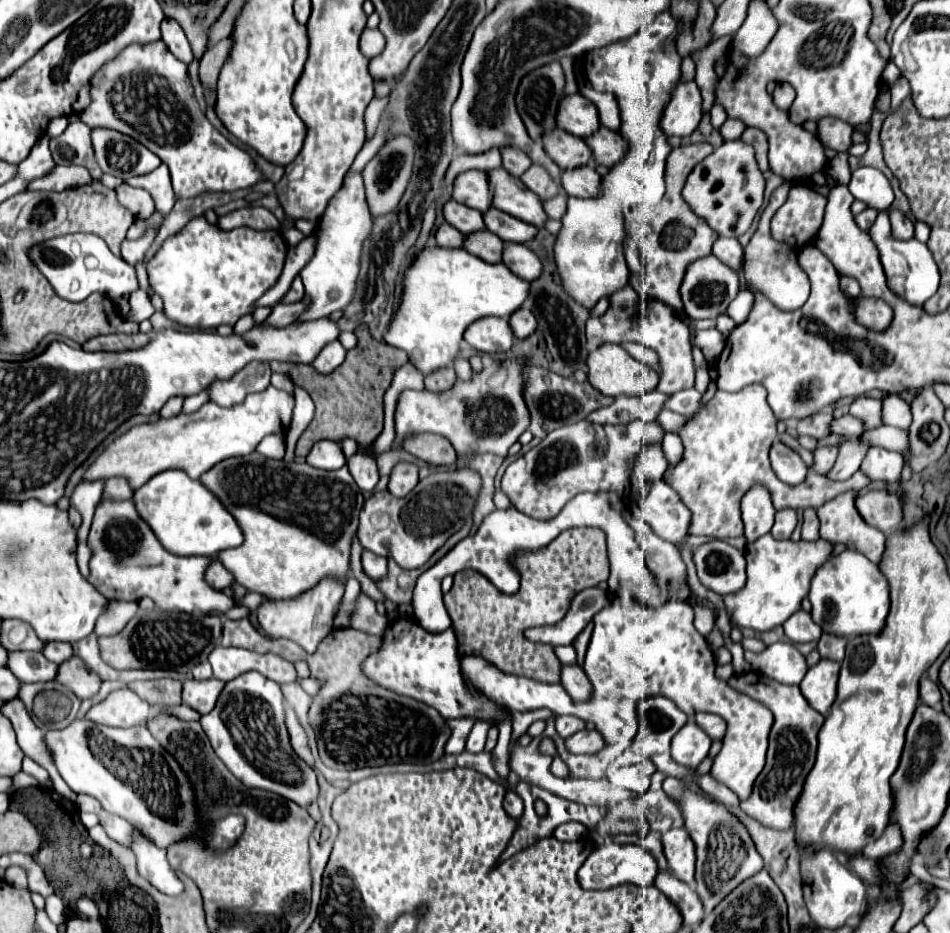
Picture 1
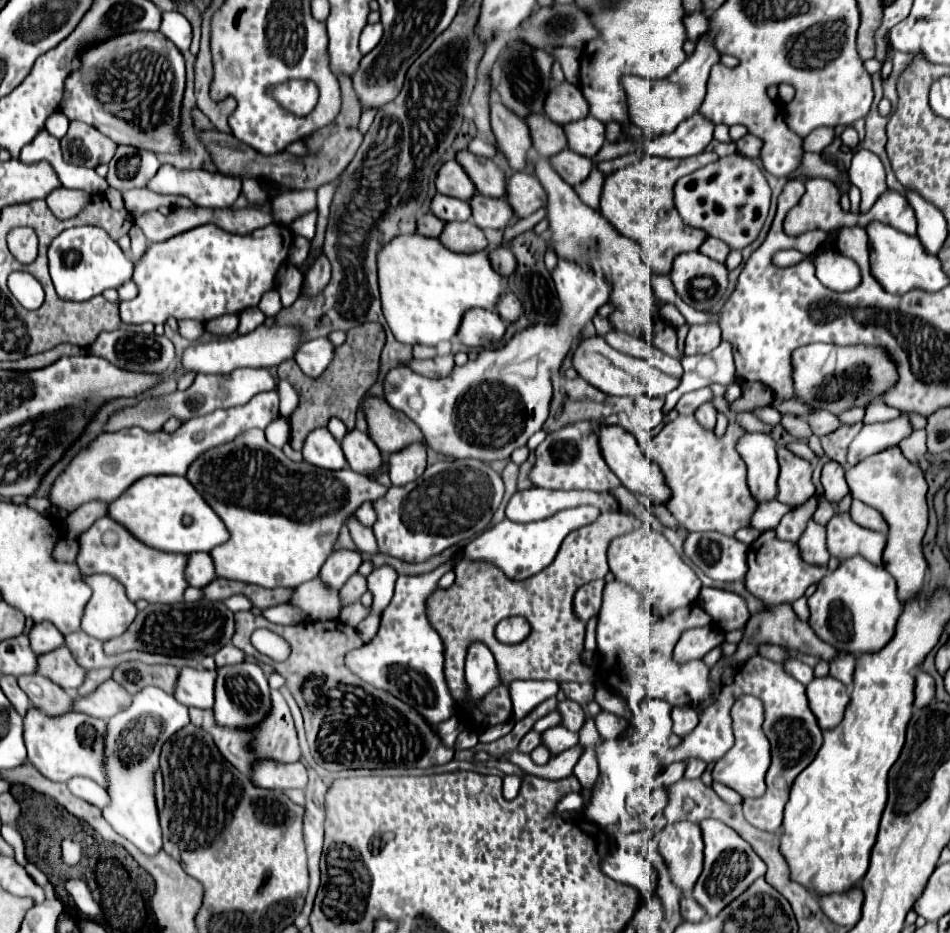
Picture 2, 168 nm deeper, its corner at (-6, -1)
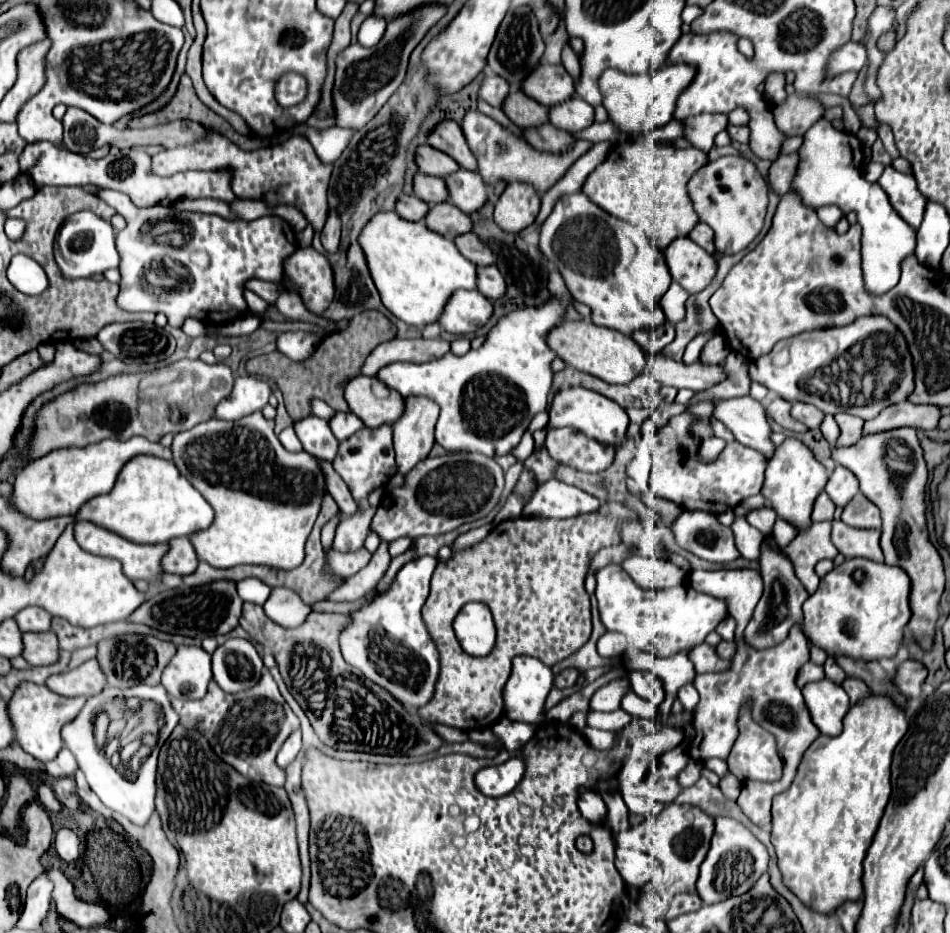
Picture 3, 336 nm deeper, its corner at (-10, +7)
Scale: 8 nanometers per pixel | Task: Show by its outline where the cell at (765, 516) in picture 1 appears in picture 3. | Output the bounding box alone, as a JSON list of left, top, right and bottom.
[713,395,775,461]

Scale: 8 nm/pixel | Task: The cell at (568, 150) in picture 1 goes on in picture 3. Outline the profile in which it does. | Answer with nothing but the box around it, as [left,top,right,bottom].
[503,91,549,129]

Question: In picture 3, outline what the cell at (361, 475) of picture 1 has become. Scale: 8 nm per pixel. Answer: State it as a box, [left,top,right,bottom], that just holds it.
[329,413,365,441]

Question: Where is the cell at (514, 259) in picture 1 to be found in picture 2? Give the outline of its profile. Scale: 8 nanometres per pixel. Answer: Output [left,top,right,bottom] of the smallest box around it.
[489,247,515,277]

